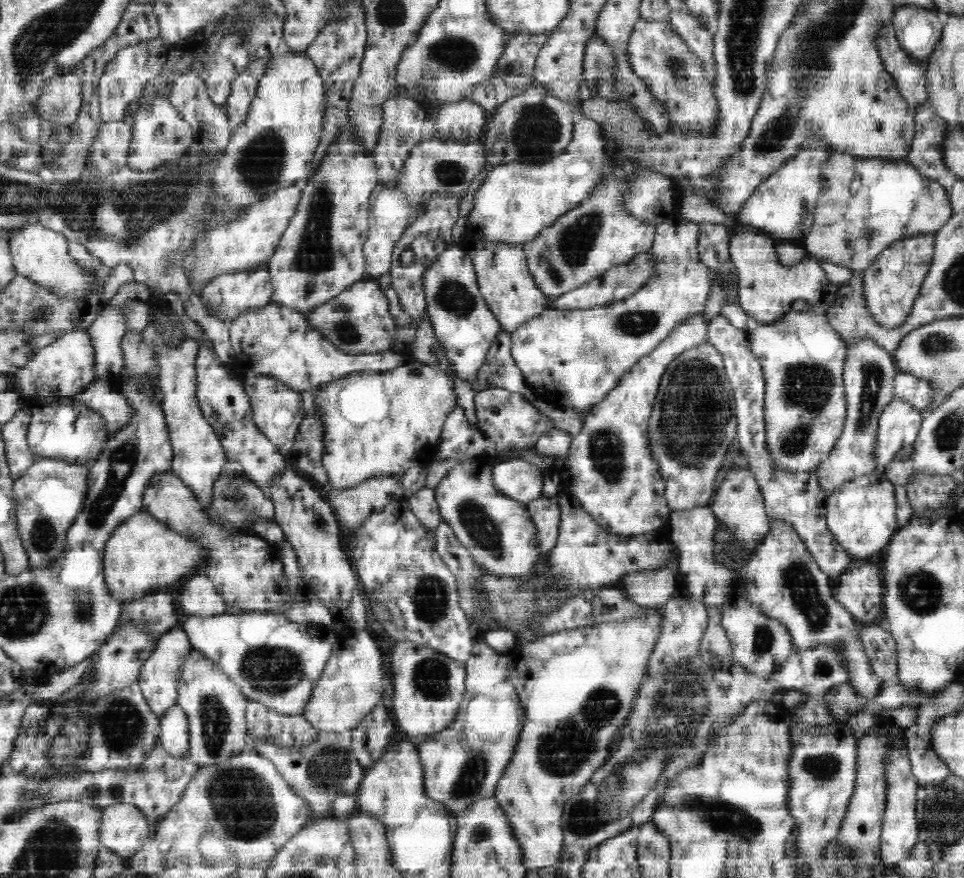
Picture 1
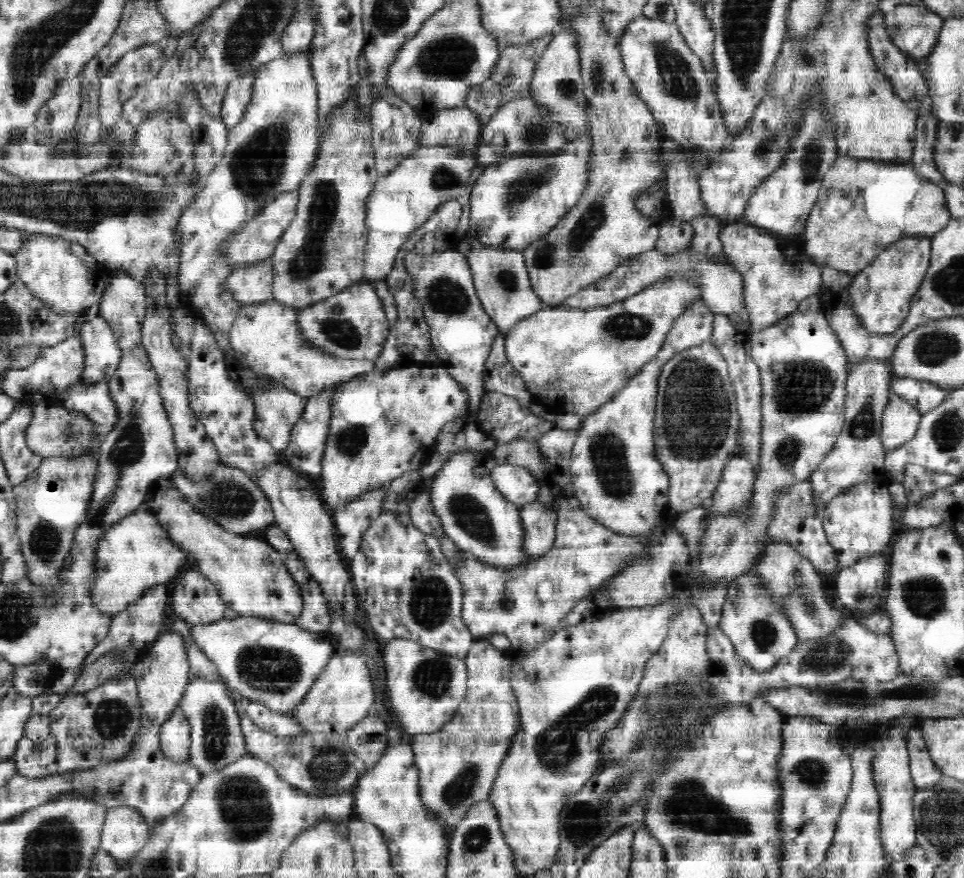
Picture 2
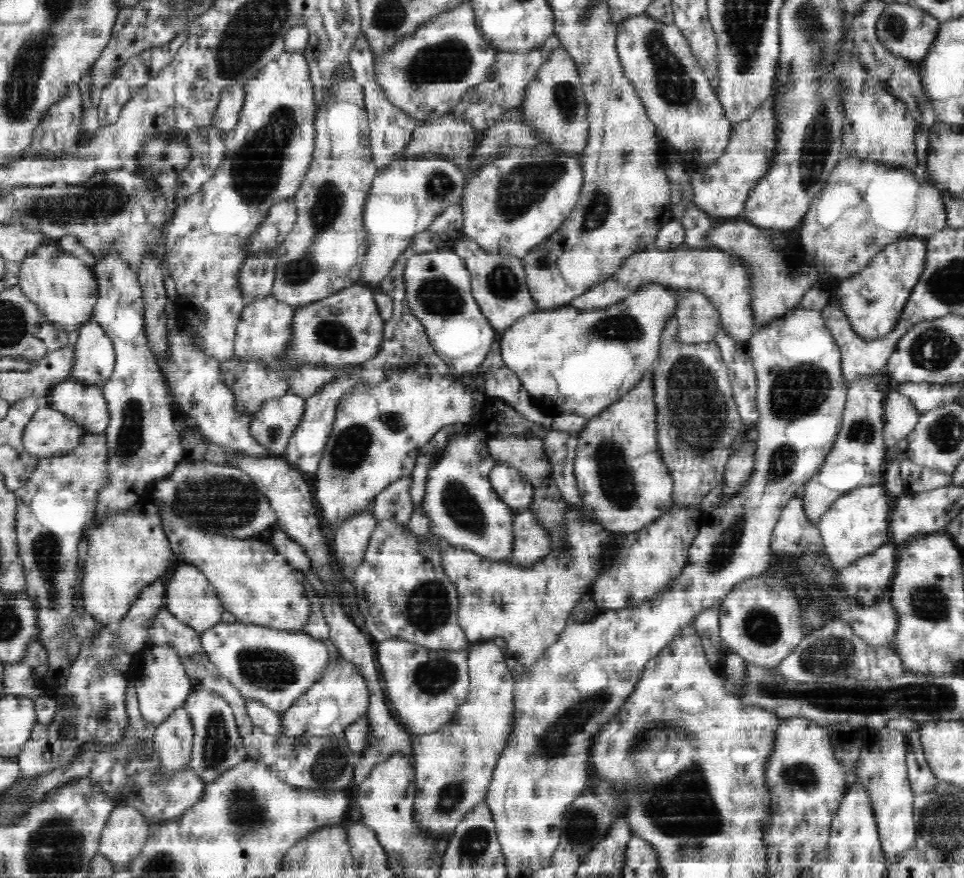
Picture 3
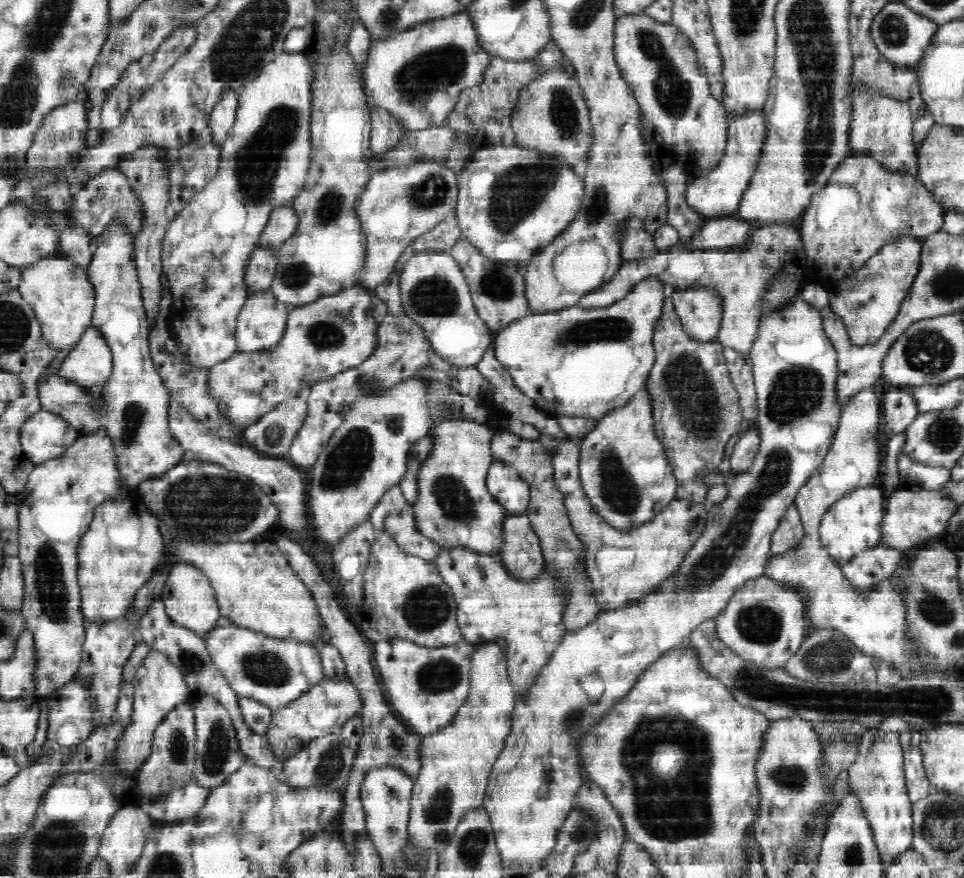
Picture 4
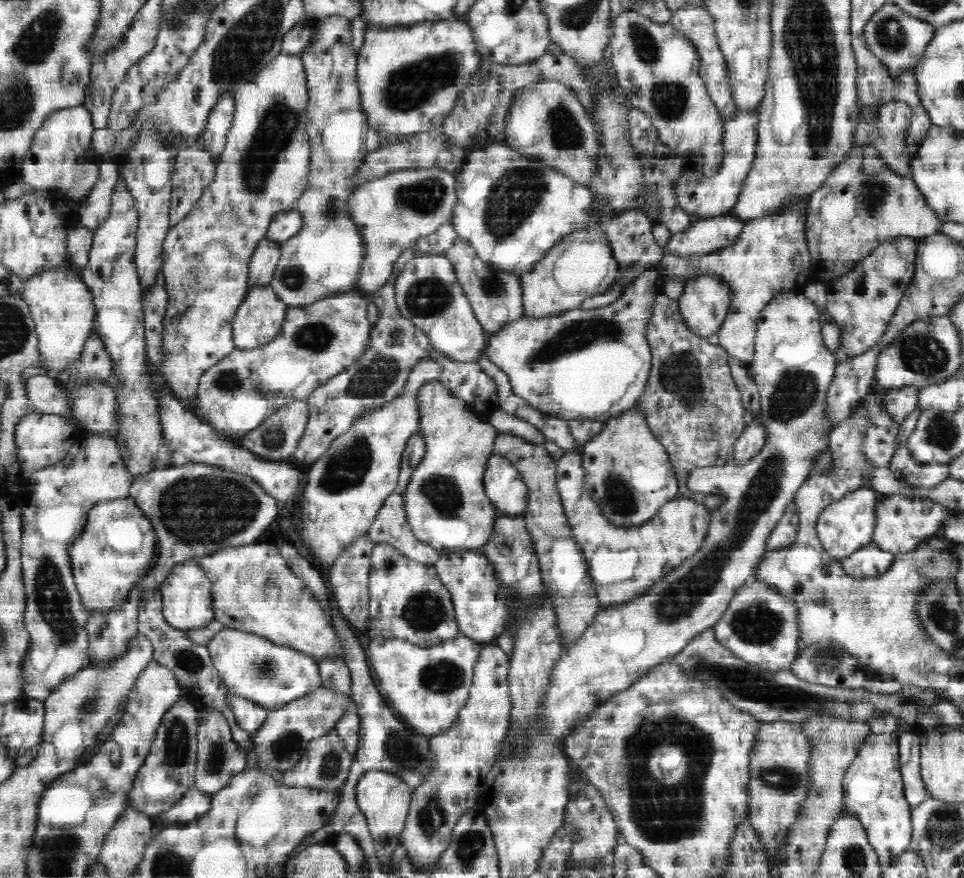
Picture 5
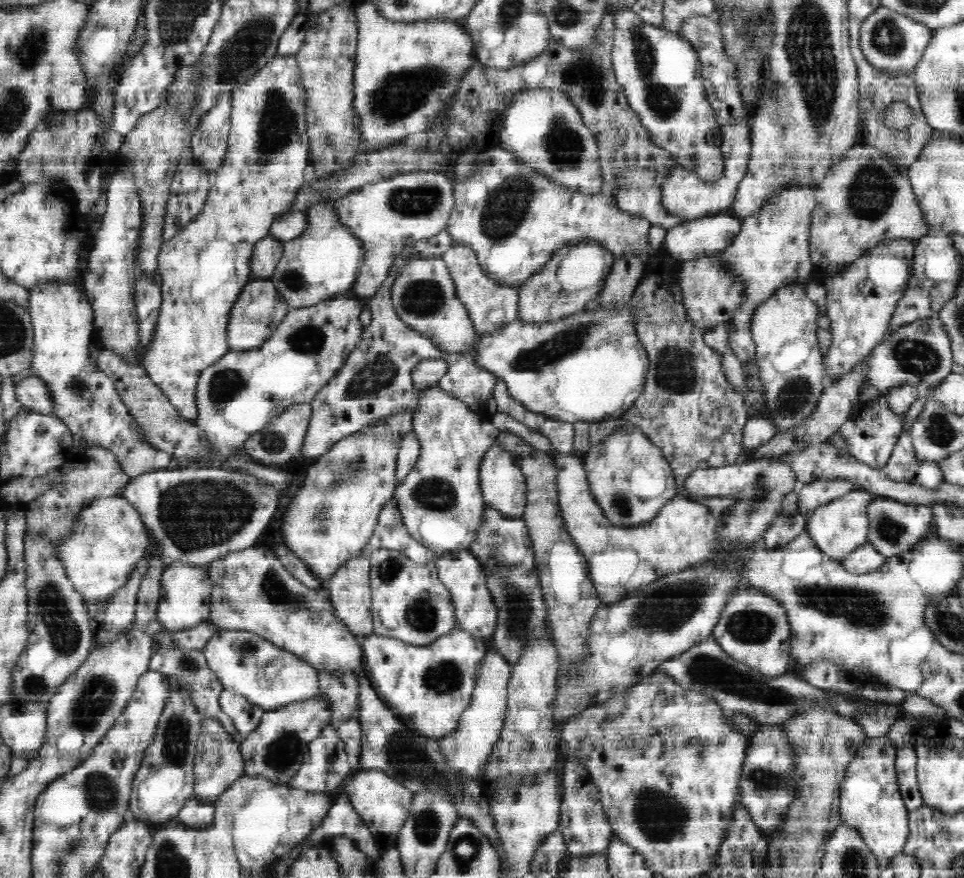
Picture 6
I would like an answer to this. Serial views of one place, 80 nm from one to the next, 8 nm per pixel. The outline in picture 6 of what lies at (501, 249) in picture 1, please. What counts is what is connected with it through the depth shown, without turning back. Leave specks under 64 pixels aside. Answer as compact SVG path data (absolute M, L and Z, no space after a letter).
M453 244L441 257L449 267L458 298L461 298L466 309L469 310L470 318L474 326L477 326L478 334L498 331L506 324L518 319L520 314L518 288L508 283L498 283L496 279L492 279L481 267L470 245Z

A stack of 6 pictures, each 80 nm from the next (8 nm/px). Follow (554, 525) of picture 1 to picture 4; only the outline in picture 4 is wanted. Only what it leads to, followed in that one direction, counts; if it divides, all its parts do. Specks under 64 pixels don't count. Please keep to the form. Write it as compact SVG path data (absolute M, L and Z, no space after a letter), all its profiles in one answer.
M511 515L504 522L504 550L497 555L510 574L531 580L545 566L540 537L532 527L529 515Z

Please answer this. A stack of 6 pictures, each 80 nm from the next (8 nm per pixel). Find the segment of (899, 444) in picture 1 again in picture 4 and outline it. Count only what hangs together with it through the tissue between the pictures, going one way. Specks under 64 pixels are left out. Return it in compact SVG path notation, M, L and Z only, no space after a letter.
M894 387L886 392L881 400L881 410L882 426L890 438L906 432L919 411L909 387Z

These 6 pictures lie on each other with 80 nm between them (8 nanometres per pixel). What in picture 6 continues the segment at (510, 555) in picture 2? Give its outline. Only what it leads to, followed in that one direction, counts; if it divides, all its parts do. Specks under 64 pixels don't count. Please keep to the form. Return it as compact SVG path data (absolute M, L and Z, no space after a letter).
M437 385L418 394L413 422L421 451L414 468L393 492L403 523L412 538L434 551L444 554L468 550L478 538L478 528L484 524L484 512L488 508L480 485L481 462L501 431L491 420L482 420L477 413L470 412L469 405Z

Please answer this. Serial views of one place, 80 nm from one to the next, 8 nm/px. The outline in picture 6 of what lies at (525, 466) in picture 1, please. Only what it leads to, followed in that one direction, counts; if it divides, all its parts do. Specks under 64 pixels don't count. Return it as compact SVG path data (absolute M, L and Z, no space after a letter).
M496 442L486 452L481 462L480 485L485 504L499 510L507 517L522 517L527 505L527 486L522 467L512 458L510 449L500 447Z

